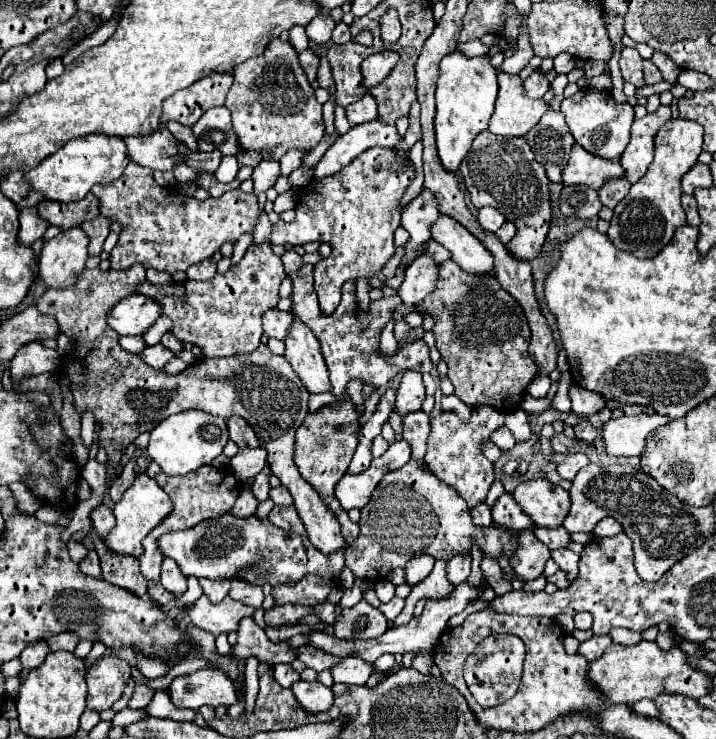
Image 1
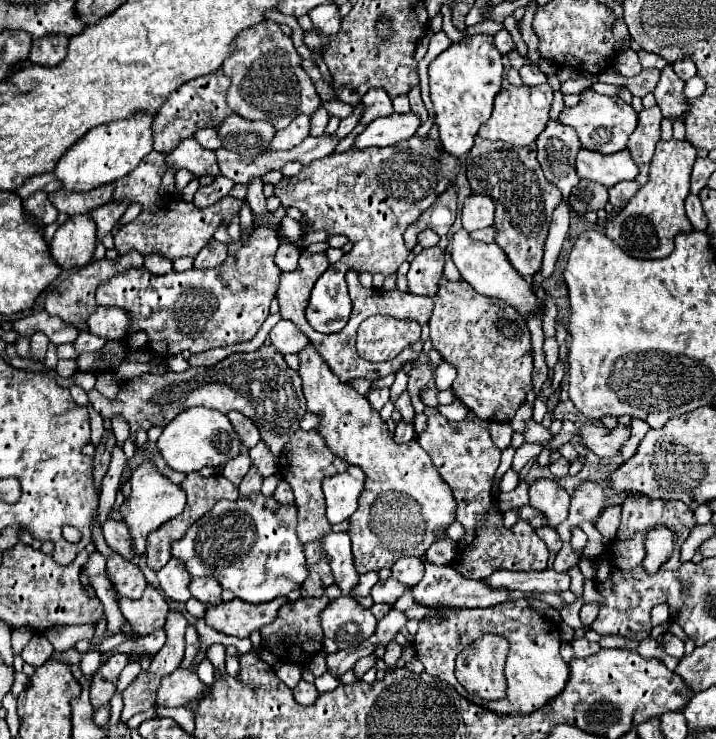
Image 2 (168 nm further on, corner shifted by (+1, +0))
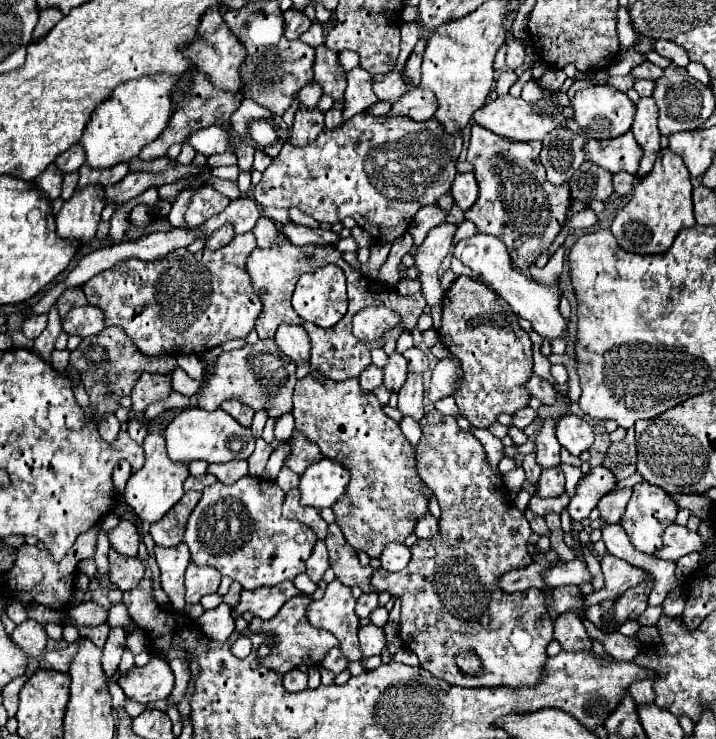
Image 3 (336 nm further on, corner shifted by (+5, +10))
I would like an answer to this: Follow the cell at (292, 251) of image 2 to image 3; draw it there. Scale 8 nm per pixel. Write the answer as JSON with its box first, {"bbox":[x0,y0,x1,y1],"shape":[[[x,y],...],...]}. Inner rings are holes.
{"bbox":[253,217,279,249],"shape":[[[261,217],[261,219],[257,221],[253,233],[255,233],[257,245],[259,245],[261,249],[273,247],[273,245],[277,243],[277,239],[279,239],[279,229],[277,229],[275,223],[273,223],[271,219],[267,219],[267,217]]]}

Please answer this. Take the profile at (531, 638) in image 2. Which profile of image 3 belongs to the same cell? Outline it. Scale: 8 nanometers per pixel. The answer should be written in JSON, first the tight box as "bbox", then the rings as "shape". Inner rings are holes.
{"bbox":[371,409,553,687],"shape":[[[437,409],[423,415],[421,429],[423,437],[417,445],[417,471],[439,501],[439,535],[431,541],[417,541],[417,545],[411,547],[411,561],[403,571],[390,573],[383,568],[373,569],[371,584],[375,592],[388,591],[401,599],[399,637],[403,645],[419,657],[421,667],[435,677],[459,687],[533,687],[543,677],[547,663],[545,649],[553,639],[553,623],[545,607],[545,597],[537,589],[511,595],[495,589],[495,581],[501,573],[533,563],[533,557],[527,551],[531,537],[529,521],[523,511],[509,503],[501,479],[489,469],[485,449],[473,433],[461,431],[453,417],[441,415]],[[461,649],[479,653],[483,661],[481,677],[471,679],[457,669],[455,655]]]}

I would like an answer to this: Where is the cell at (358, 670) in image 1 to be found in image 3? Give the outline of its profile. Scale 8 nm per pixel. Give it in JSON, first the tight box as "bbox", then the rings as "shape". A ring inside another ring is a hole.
{"bbox":[359,623,385,661],"shape":[[[373,623],[367,627],[359,629],[359,647],[363,653],[363,661],[373,657],[373,655],[381,655],[383,647],[385,647],[385,635],[381,627],[375,627]]]}

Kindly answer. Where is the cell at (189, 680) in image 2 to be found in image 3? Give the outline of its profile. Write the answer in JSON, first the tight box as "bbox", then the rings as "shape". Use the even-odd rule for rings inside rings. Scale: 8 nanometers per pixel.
{"bbox":[119,657,175,705],"shape":[[[151,657],[145,667],[133,667],[125,679],[119,679],[119,685],[127,697],[147,705],[169,697],[175,677],[165,659]]]}

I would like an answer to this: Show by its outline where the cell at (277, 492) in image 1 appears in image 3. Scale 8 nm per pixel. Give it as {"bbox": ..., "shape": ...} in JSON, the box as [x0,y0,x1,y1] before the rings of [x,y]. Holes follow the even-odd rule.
{"bbox":[275,467,299,493],"shape":[[[283,467],[281,471],[279,471],[279,475],[277,475],[277,479],[275,479],[275,483],[287,493],[289,489],[293,489],[293,487],[299,487],[299,475],[297,473],[293,473],[291,469],[287,469],[287,467]]]}

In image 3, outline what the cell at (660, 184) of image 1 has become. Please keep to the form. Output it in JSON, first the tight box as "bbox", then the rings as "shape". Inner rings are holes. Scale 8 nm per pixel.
{"bbox":[611,149,696,253],"shape":[[[659,149],[653,171],[635,183],[633,197],[611,223],[611,233],[615,235],[617,243],[631,253],[665,253],[683,227],[696,224],[691,191],[691,175],[687,173],[683,159],[671,149]]]}

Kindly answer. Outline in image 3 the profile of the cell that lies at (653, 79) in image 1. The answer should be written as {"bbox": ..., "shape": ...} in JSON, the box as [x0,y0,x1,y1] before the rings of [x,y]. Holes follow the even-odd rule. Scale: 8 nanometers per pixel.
{"bbox":[631,61,663,81],"shape":[[[643,61],[641,65],[635,65],[631,69],[631,75],[635,79],[651,79],[651,81],[657,81],[657,77],[663,75],[663,69],[657,67],[657,65],[653,65],[653,63],[649,63],[649,61]]]}

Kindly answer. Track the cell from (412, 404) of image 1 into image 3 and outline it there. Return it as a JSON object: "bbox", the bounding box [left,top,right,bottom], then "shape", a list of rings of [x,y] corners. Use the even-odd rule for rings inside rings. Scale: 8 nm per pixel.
{"bbox":[427,359,459,403],"shape":[[[441,359],[433,373],[431,373],[431,381],[429,381],[429,391],[427,397],[435,403],[437,399],[445,397],[445,395],[453,395],[453,381],[459,377],[459,367],[453,359]]]}

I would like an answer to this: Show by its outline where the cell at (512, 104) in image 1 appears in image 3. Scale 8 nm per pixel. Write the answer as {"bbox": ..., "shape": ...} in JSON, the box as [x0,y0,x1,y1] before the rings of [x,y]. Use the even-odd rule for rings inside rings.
{"bbox":[473,95,565,141],"shape":[[[501,95],[493,101],[487,101],[485,107],[477,109],[473,115],[475,123],[513,141],[533,141],[533,139],[543,139],[551,129],[565,125],[565,117],[561,113],[557,113],[557,103],[547,103],[547,101],[539,101],[539,103],[525,103],[521,97],[513,97],[513,95]]]}

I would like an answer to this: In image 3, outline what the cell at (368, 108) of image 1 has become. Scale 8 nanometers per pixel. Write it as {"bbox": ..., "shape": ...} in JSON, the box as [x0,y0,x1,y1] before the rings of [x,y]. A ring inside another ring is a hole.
{"bbox":[373,71,409,103],"shape":[[[391,71],[387,75],[375,75],[373,77],[373,91],[379,97],[379,101],[395,103],[409,89],[405,85],[405,75],[399,75],[399,73]]]}

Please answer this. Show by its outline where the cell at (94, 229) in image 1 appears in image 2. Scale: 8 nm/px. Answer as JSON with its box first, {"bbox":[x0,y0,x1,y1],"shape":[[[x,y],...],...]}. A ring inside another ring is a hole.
{"bbox":[91,199,129,241],"shape":[[[125,199],[125,201],[119,201],[119,203],[111,201],[111,203],[107,203],[107,205],[97,207],[95,211],[91,211],[91,217],[97,223],[97,239],[99,241],[115,227],[115,223],[123,217],[123,213],[127,211],[127,207],[129,207],[129,201]]]}

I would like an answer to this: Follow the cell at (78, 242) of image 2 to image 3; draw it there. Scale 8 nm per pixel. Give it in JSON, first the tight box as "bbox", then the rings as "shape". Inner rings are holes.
{"bbox":[57,185,103,243],"shape":[[[89,185],[87,189],[79,189],[73,193],[73,197],[69,201],[63,203],[61,211],[57,213],[57,235],[61,239],[71,239],[71,241],[79,241],[79,243],[89,243],[95,233],[97,233],[97,225],[101,221],[101,211],[103,211],[103,187],[97,185]]]}

